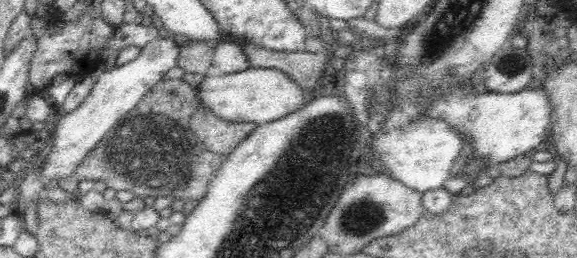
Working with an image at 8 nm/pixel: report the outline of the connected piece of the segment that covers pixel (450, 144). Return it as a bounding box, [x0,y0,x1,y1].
[372,118,465,193]

